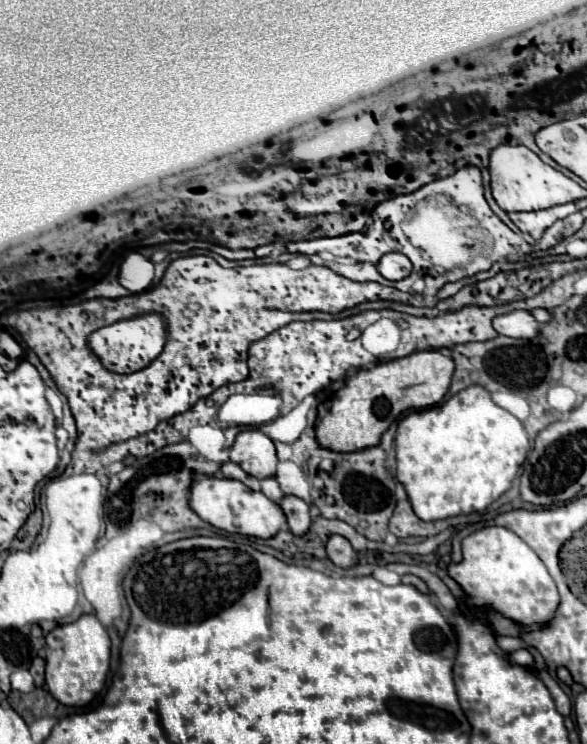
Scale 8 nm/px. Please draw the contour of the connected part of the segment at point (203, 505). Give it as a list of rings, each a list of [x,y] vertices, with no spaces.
[[[193,475],[191,485],[191,509],[213,527],[237,533],[245,537],[259,537],[259,539],[271,539],[279,527],[285,523],[285,515],[277,503],[267,499],[263,493],[255,493],[249,487],[245,487],[241,481],[227,479],[227,477],[215,477],[215,475]]]

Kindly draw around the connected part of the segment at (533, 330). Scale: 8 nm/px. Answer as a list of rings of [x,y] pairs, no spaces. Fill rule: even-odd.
[[[511,311],[505,315],[497,315],[493,319],[493,329],[505,337],[533,339],[539,331],[539,323],[529,315],[529,311]]]

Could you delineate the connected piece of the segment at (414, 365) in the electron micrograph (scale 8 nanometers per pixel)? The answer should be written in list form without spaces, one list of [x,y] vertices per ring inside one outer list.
[[[415,351],[407,357],[393,359],[387,363],[379,363],[373,369],[361,369],[353,375],[345,377],[345,385],[329,399],[321,401],[317,407],[317,421],[315,421],[315,439],[323,449],[331,449],[337,453],[353,453],[367,447],[375,447],[381,443],[381,435],[389,429],[389,425],[403,413],[411,409],[425,409],[437,405],[451,383],[453,375],[453,361],[437,351]]]

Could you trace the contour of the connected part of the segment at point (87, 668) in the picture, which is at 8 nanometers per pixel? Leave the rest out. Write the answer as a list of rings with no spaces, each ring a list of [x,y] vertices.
[[[81,615],[77,621],[59,625],[45,637],[47,667],[45,683],[49,693],[63,705],[83,707],[101,691],[109,671],[109,649],[111,641],[107,629],[97,621],[95,615]]]

